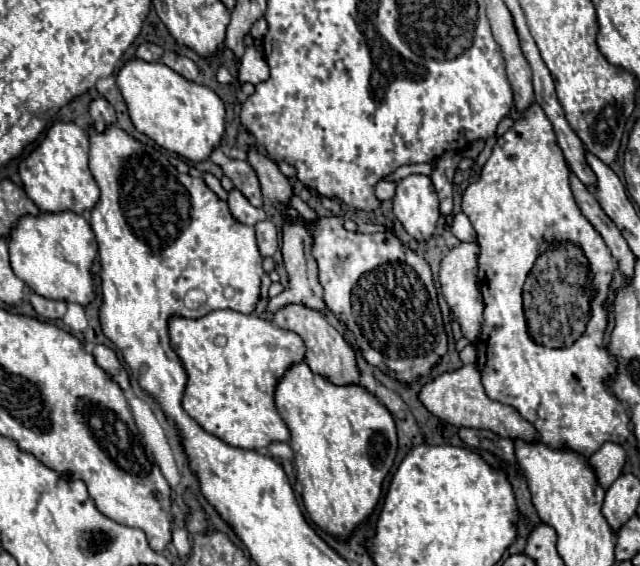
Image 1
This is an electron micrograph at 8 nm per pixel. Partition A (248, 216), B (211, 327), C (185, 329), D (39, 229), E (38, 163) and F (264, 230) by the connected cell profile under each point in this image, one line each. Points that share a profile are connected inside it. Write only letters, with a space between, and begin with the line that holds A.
A
B C
D
E
F

